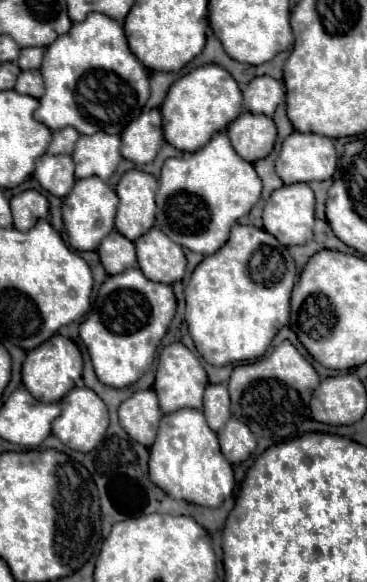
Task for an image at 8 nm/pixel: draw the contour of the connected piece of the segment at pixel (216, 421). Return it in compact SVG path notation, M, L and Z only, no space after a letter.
M208 384L204 392L204 416L208 426L218 432L230 418L230 398L224 384Z

